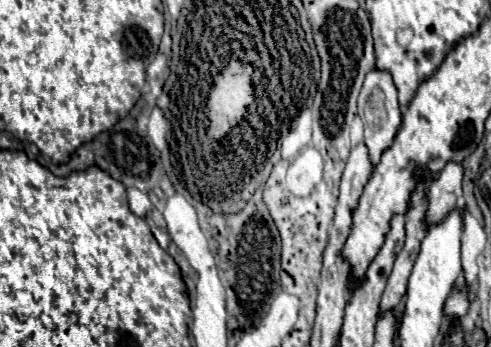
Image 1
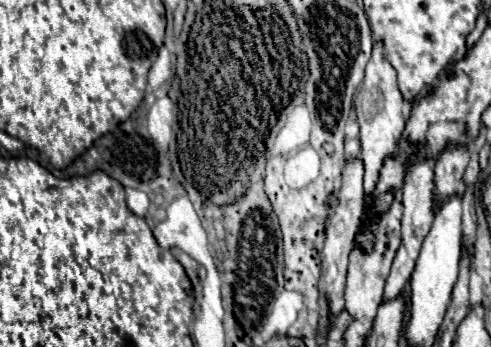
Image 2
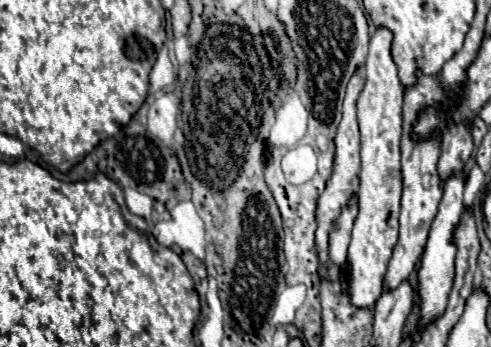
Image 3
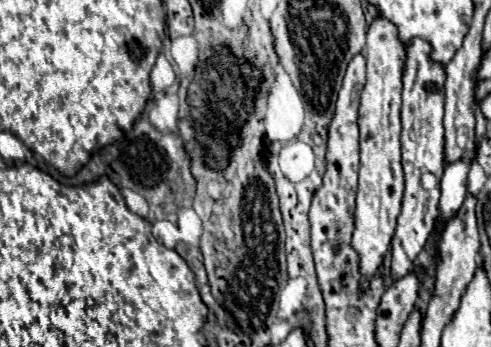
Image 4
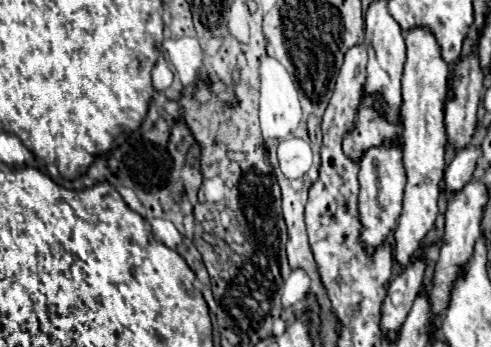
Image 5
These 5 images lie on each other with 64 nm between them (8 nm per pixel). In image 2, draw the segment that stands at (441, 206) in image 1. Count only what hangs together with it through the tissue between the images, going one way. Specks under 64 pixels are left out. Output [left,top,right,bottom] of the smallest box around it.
[434,148,468,208]

